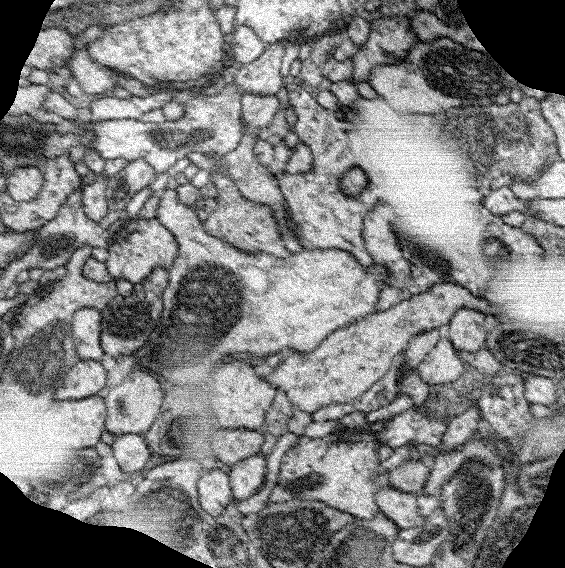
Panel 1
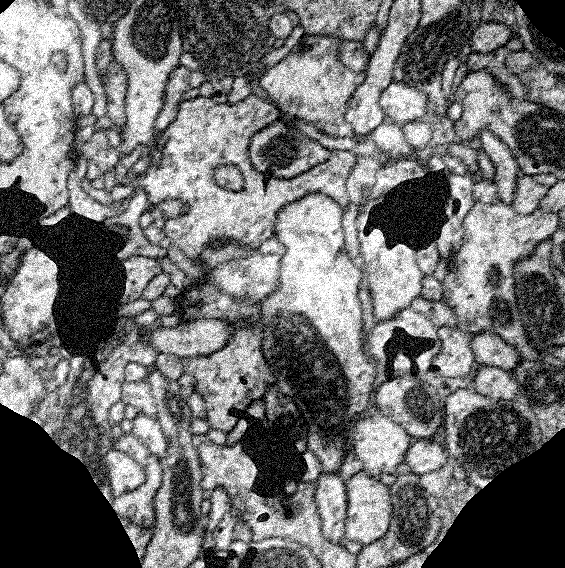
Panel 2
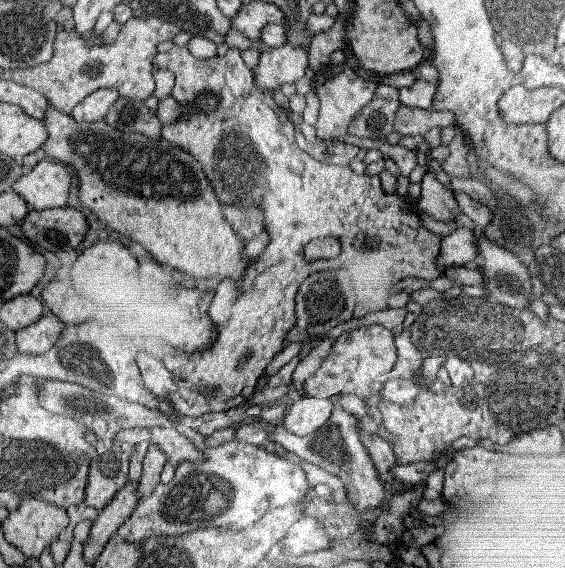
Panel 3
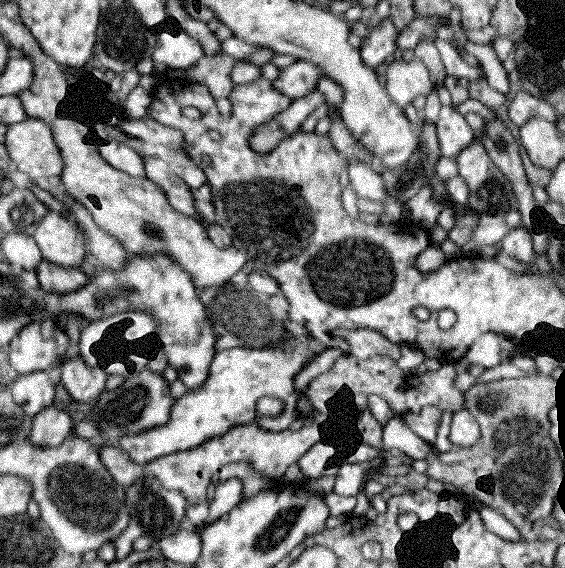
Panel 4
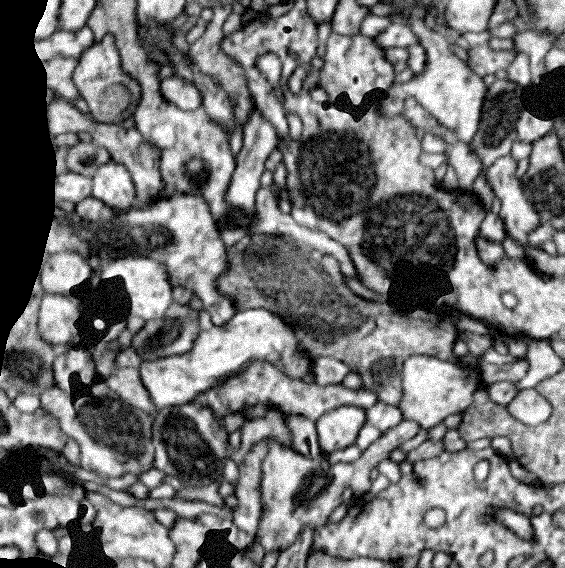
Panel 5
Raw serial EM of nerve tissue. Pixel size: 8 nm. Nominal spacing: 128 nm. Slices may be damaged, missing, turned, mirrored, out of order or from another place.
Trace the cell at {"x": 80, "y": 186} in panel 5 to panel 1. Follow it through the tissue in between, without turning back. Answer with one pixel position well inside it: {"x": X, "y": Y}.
{"x": 133, "y": 455}

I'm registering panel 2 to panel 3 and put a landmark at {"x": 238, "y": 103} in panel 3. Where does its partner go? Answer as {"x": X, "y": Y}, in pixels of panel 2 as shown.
{"x": 207, "y": 346}

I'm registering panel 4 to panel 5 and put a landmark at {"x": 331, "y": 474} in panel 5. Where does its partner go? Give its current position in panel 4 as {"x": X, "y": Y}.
{"x": 314, "y": 497}

